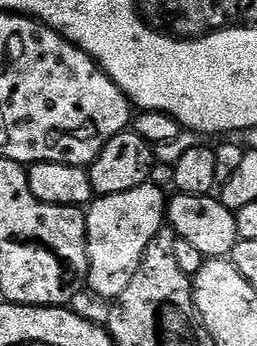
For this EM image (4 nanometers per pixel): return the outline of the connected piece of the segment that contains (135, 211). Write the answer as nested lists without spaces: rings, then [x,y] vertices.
[[[151,182],[138,186],[134,190],[126,190],[122,194],[110,194],[109,196],[96,196],[92,203],[86,208],[86,230],[88,231],[88,278],[86,281],[87,287],[92,295],[99,296],[100,299],[109,302],[115,301],[126,290],[126,286],[130,286],[130,282],[134,278],[136,271],[140,269],[140,263],[144,260],[146,250],[150,246],[150,242],[154,238],[154,234],[158,234],[160,228],[166,224],[166,192],[158,184]]]

